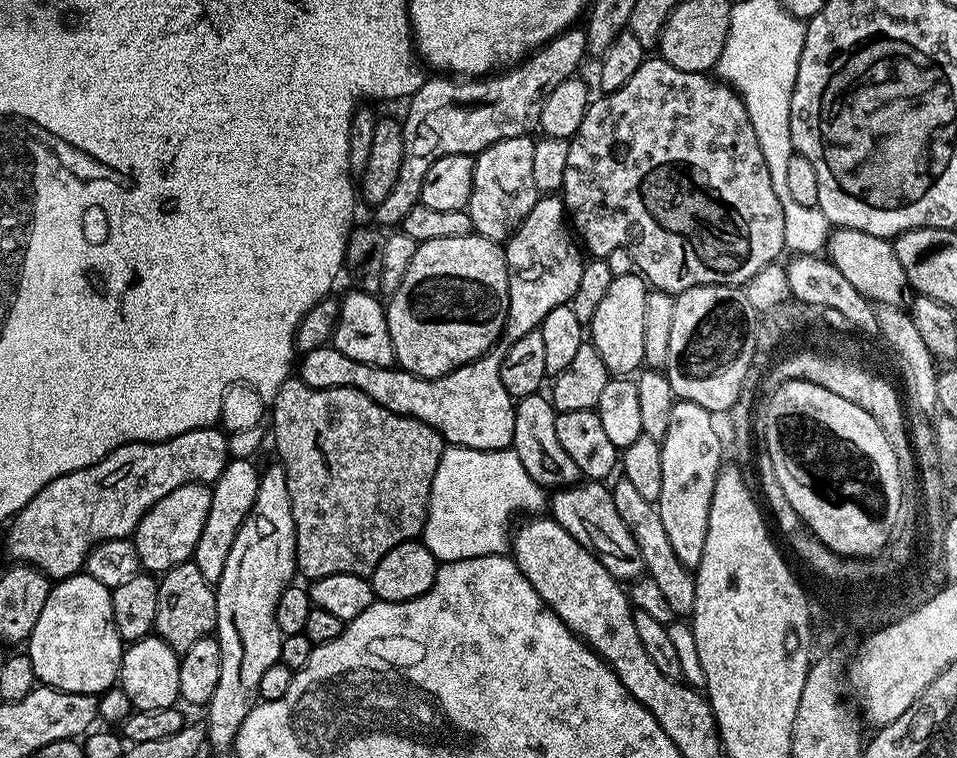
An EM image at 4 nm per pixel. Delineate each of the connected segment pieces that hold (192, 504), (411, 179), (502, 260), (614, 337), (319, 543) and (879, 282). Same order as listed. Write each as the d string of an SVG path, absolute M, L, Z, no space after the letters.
M187 484L178 486L178 490L170 490L166 498L154 502L154 506L145 514L136 527L134 546L138 550L138 563L145 573L163 574L174 566L189 563L196 555L198 538L202 538L202 526L206 526L206 518L210 514L212 489L207 484Z
M573 26L545 42L520 63L495 74L479 78L436 74L433 80L432 77L425 79L424 85L407 101L408 113L402 116L402 166L390 194L375 205L375 223L384 230L403 225L406 214L420 203L422 182L438 158L450 154L475 158L482 150L494 146L494 142L535 133L540 127L546 98L550 98L554 86L573 79L579 73L576 71L587 52L583 27Z
M485 236L434 238L417 243L414 259L406 269L402 286L386 300L390 342L394 342L396 364L421 378L444 376L447 372L484 356L504 334L508 317L508 263L504 248Z
M635 271L613 276L610 290L606 290L598 310L594 310L590 325L590 343L596 347L598 354L602 356L602 362L606 362L613 377L631 377L644 364L642 346L646 335L646 298L649 291L644 277Z
M290 378L283 386L278 390L276 399L271 401L270 408L272 408L272 436L276 439L276 452L278 455L279 463L284 465L286 474L286 486L290 486L290 506L292 507L292 513L294 514L294 526L296 527L296 570L302 577L308 576L309 581L317 580L318 578L326 578L330 574L354 574L355 576L362 576L368 578L372 575L372 571L378 566L378 562L382 561L382 558L386 557L386 554L390 553L394 547L400 543L406 543L408 541L415 541L417 537L424 531L424 523L428 517L428 499L430 498L430 490L432 489L432 483L434 482L434 474L438 470L438 462L442 458L444 449L446 447L446 441L443 436L439 436L432 427L426 422L421 420L415 420L412 416L400 416L397 412L391 412L382 407L378 402L374 402L366 394L362 394L356 388L311 388L306 386L306 382L299 378Z
M833 227L828 237L826 249L827 259L842 273L842 278L854 286L873 305L903 305L904 295L909 295L906 270L902 270L902 262L898 262L896 246L892 240L883 240L874 234L866 234L862 230Z

